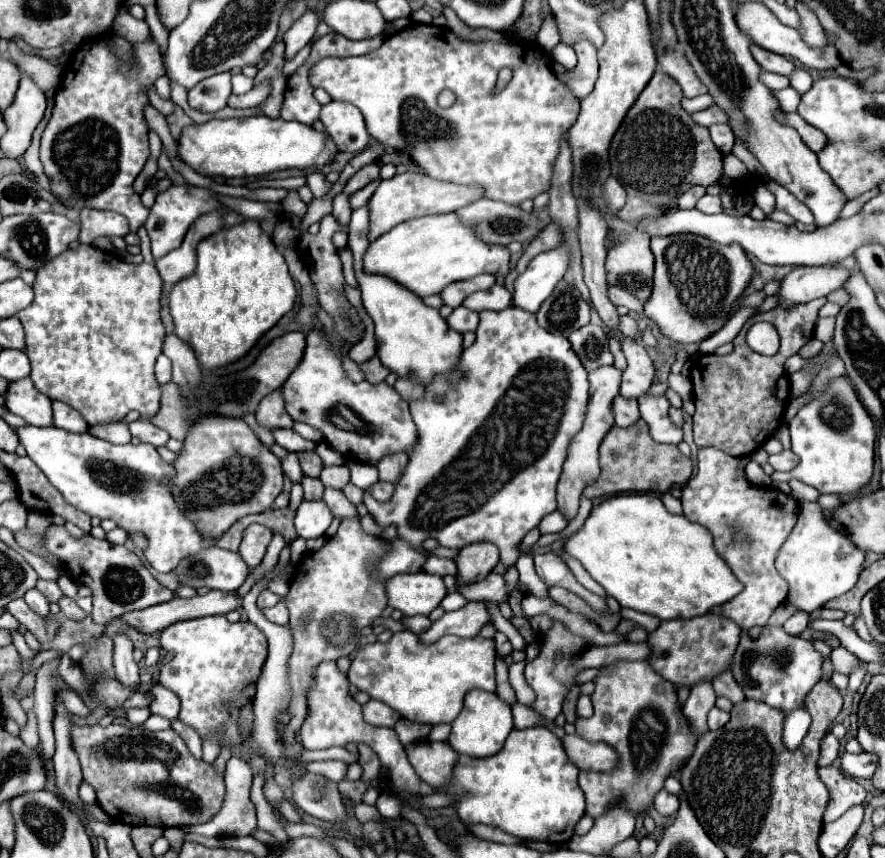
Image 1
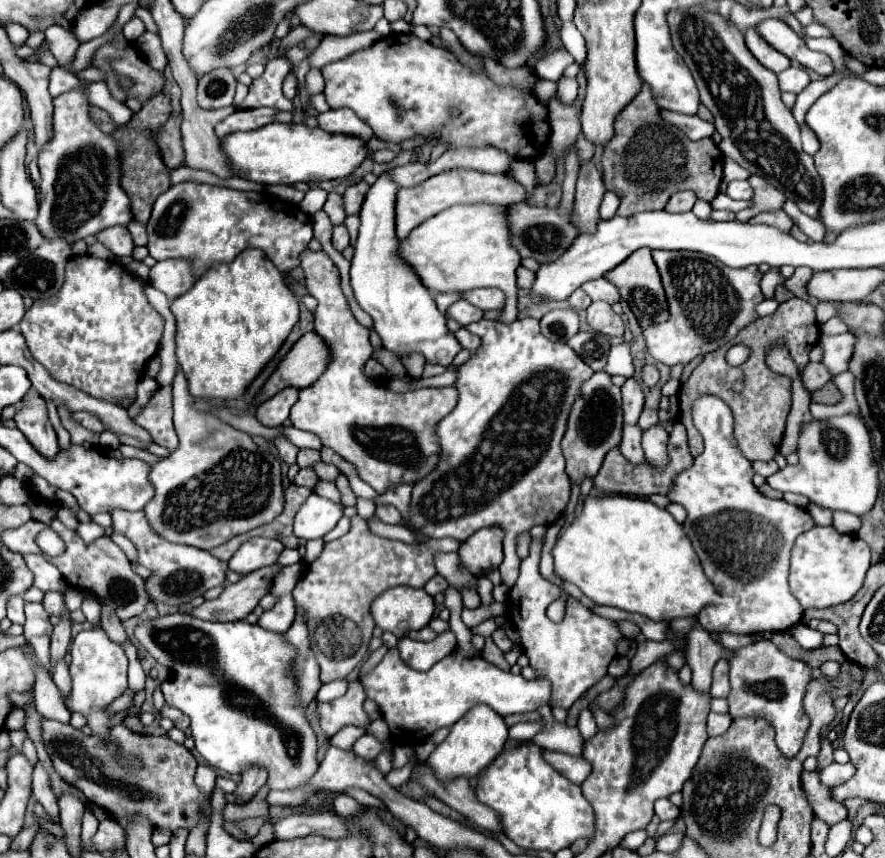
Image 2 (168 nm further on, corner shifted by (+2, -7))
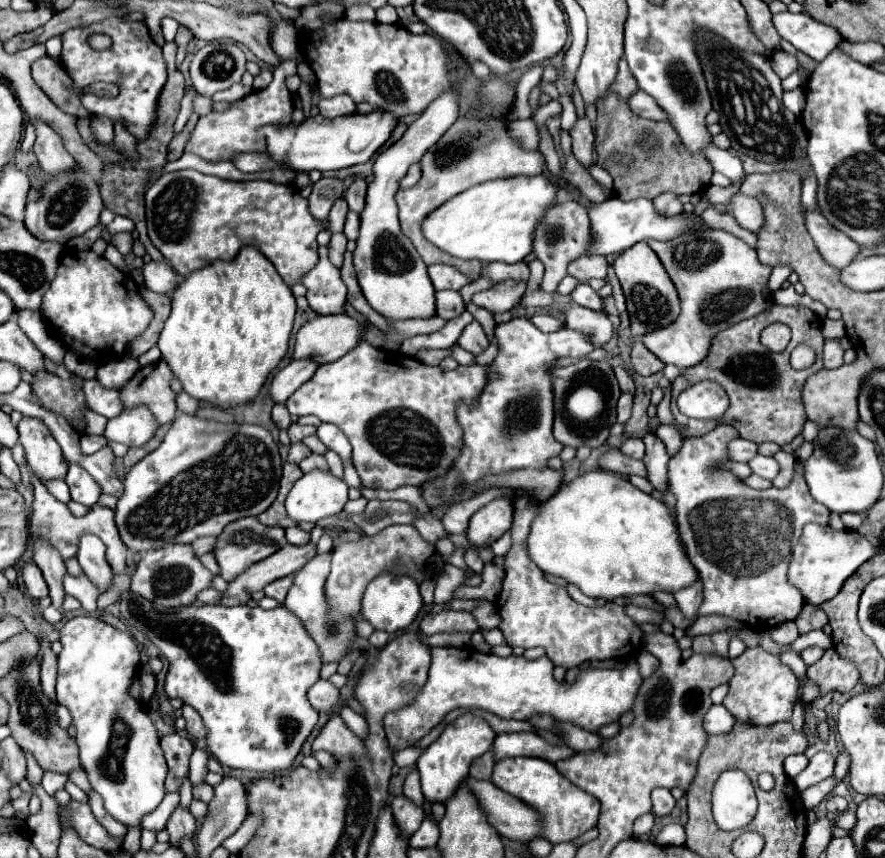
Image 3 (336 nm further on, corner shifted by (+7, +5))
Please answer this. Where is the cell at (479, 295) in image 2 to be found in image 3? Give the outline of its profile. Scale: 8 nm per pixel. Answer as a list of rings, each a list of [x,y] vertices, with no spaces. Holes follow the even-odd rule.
[[[503,280],[485,292],[477,292],[473,296],[473,304],[489,310],[489,312],[507,312],[519,304],[525,294],[525,282],[521,280]]]

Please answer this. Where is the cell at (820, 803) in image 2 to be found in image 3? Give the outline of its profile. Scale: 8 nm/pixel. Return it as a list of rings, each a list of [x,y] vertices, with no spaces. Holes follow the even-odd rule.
[[[829,796],[825,800],[825,806],[827,806],[827,812],[845,812],[847,810],[847,800],[841,798],[841,796]]]

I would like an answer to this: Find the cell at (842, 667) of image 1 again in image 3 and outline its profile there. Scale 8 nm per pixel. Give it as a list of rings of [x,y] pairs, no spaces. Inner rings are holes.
[[[811,646],[811,648],[805,648],[803,652],[801,652],[801,658],[803,658],[803,662],[807,664],[807,666],[811,666],[811,664],[815,664],[819,658],[823,656],[823,650],[821,648],[817,648],[817,646]]]

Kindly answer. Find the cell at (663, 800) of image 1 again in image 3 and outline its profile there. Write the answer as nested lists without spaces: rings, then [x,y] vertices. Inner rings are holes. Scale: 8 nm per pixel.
[[[655,788],[651,792],[651,798],[653,798],[653,814],[655,816],[671,814],[671,810],[675,806],[675,798],[671,796],[671,792],[667,788]]]

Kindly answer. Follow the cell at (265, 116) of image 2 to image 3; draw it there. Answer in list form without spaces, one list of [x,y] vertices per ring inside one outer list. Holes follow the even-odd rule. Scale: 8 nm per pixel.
[[[297,56],[297,60],[281,62],[275,68],[273,82],[267,88],[253,90],[249,96],[241,98],[239,102],[235,102],[225,112],[209,112],[209,114],[201,116],[195,130],[191,132],[191,138],[185,146],[185,152],[197,154],[197,156],[201,156],[203,160],[209,160],[209,162],[233,160],[235,156],[245,154],[245,152],[265,154],[267,152],[267,142],[265,142],[265,134],[263,134],[261,128],[267,126],[267,124],[277,124],[277,126],[291,124],[293,96],[285,86],[285,78],[291,76],[291,74],[297,74],[297,64],[299,62],[301,62],[301,56]]]

